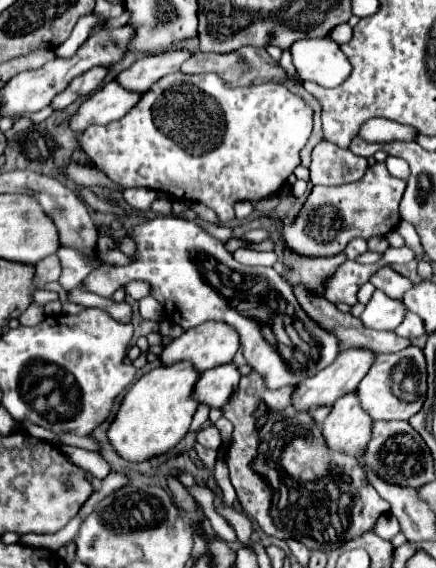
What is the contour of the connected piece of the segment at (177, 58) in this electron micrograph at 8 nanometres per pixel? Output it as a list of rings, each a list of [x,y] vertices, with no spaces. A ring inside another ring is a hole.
[[[170,51],[160,55],[146,55],[138,59],[130,69],[124,69],[116,81],[134,93],[146,93],[160,77],[180,71],[180,65],[190,57],[188,51]]]

